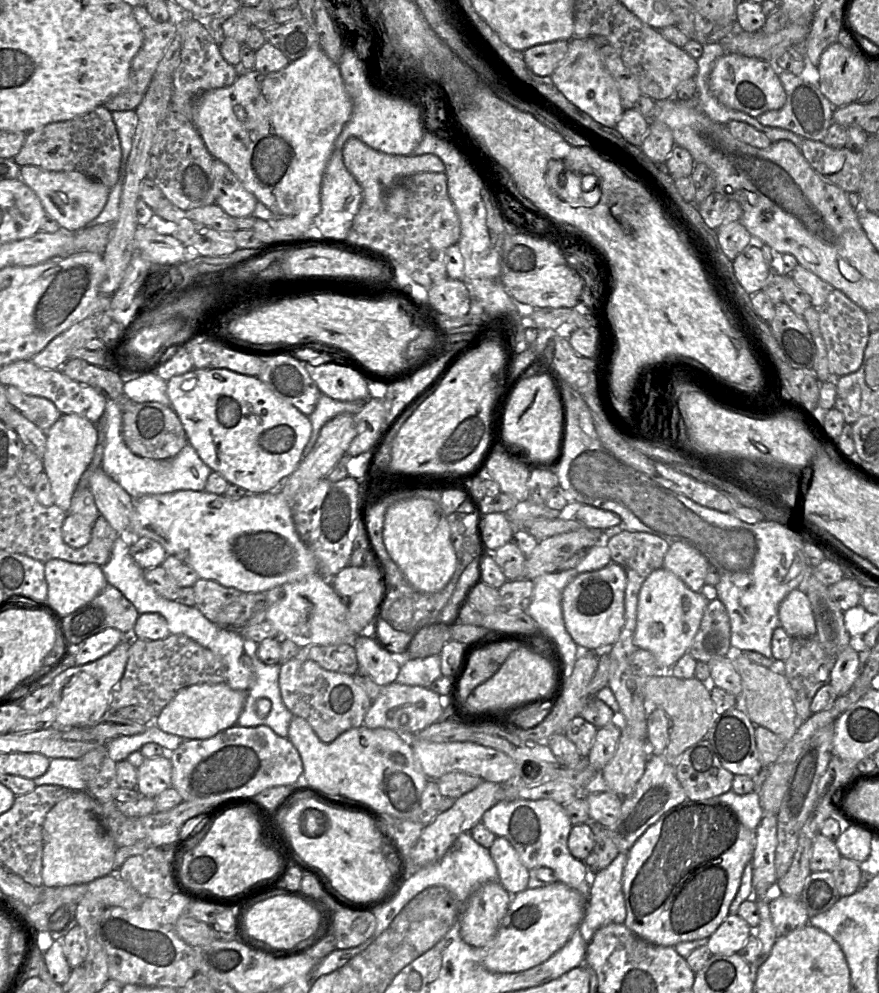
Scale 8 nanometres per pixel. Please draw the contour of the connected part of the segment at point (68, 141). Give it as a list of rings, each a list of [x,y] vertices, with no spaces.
[[[101,105],[71,120],[50,123],[32,131],[26,135],[21,150],[13,159],[20,167],[80,172],[112,189],[118,181],[122,159],[121,143],[112,112]]]

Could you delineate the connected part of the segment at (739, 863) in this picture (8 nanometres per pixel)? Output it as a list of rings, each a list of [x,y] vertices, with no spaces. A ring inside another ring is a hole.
[[[714,798],[690,800],[670,809],[651,825],[627,853],[622,876],[625,926],[642,939],[665,947],[709,938],[729,915],[747,863],[752,861],[756,832],[744,826],[738,814]]]

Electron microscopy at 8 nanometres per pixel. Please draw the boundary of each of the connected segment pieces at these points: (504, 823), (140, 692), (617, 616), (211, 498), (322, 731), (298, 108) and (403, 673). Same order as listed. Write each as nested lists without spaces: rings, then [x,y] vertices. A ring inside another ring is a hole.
[[[550,799],[500,801],[484,813],[481,822],[497,837],[511,843],[528,870],[551,868],[559,882],[588,899],[591,887],[586,881],[587,866],[568,849],[568,837],[573,825],[563,805]]]
[[[170,634],[161,640],[132,639],[124,674],[111,694],[110,711],[137,705],[146,708],[155,719],[181,689],[223,682],[226,682],[223,659],[183,634]]]
[[[611,562],[600,570],[579,574],[564,588],[561,600],[564,625],[577,646],[595,651],[618,640],[625,623],[626,584],[623,567]]]
[[[277,488],[266,493],[247,493],[240,498],[194,490],[144,495],[134,499],[130,537],[151,538],[164,547],[167,556],[174,555],[193,568],[199,578],[213,580],[241,592],[264,592],[318,573],[315,557],[296,532],[291,504]]]
[[[308,647],[280,665],[279,687],[285,706],[294,716],[304,718],[324,743],[334,741],[344,732],[363,725],[372,701],[363,688],[357,685],[353,675],[328,671],[308,659]]]
[[[312,47],[304,56],[290,61],[286,67],[279,71],[262,74],[256,70],[252,70],[239,75],[231,86],[202,93],[194,102],[192,123],[198,130],[213,158],[225,163],[240,180],[245,189],[265,205],[275,215],[276,219],[290,220],[291,225],[296,227],[299,232],[306,232],[311,228],[315,217],[321,211],[323,174],[333,152],[335,141],[350,119],[351,113],[352,102],[345,90],[338,64],[333,62],[320,47]]]
[[[435,654],[425,658],[404,660],[396,682],[429,688],[441,676],[441,657],[440,654]]]

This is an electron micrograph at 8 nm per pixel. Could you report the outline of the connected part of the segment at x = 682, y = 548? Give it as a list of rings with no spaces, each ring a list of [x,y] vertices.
[[[674,542],[664,557],[663,568],[680,578],[692,591],[700,592],[710,564],[696,548]]]

